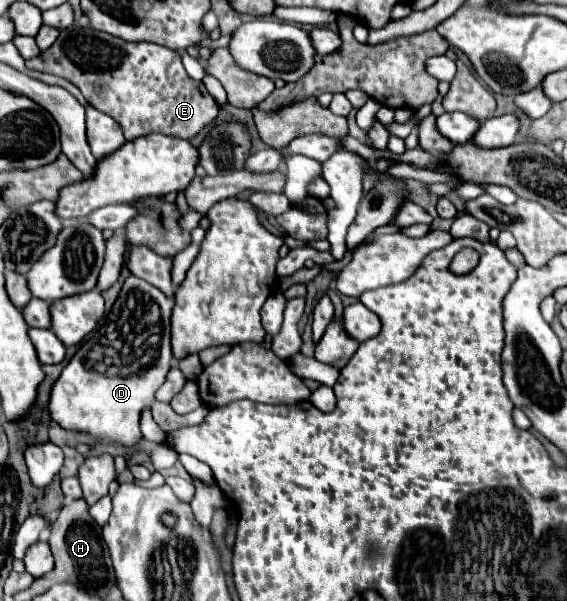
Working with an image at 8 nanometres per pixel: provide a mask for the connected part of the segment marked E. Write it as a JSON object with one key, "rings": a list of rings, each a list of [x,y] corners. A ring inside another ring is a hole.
{"rings":[[[77,23],[63,29],[53,47],[27,59],[25,65],[71,81],[95,109],[121,125],[127,141],[149,133],[191,139],[219,113],[205,85],[187,75],[177,51],[153,43],[125,43],[125,39]]]}

